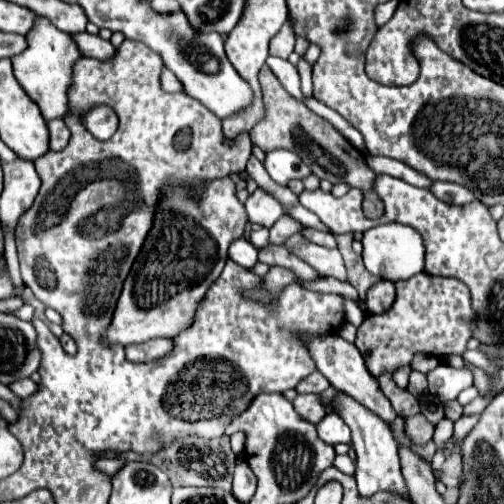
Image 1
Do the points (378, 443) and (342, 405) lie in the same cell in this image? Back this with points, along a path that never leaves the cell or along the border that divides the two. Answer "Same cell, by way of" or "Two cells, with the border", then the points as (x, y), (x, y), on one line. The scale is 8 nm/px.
Same cell, by way of (366, 423)

